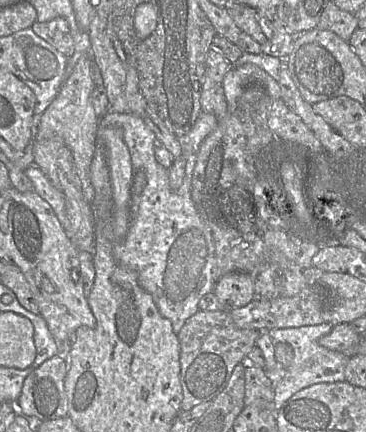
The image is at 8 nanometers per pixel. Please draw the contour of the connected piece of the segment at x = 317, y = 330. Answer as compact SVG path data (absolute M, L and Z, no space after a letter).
M323 322L318 325L265 330L268 331L274 344L288 343L294 352L291 365L286 369L281 369L281 373L272 378L274 389L273 410L275 414L287 400L303 388L318 383L345 381L344 370L350 357L342 352L325 348L318 342L319 338L329 333L332 327L333 325Z

